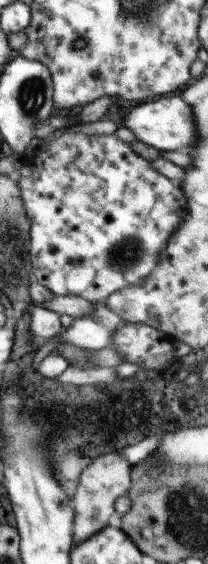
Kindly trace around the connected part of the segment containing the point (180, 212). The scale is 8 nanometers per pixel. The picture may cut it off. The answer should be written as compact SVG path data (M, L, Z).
M72 128L60 134L56 140L52 140L46 148L35 154L34 160L30 165L23 164L20 170L20 176L16 182L20 188L20 194L24 203L26 216L30 221L30 244L29 257L32 264L32 277L46 288L49 288L54 295L62 296L79 296L91 303L106 301L110 293L114 294L117 290L122 290L126 286L136 286L142 284L150 272L158 266L160 254L166 248L168 236L172 236L174 228L184 220L188 214L188 204L186 196L177 182L168 179L152 167L152 162L147 161L138 153L132 150L132 146L119 139L116 134L82 134Z

